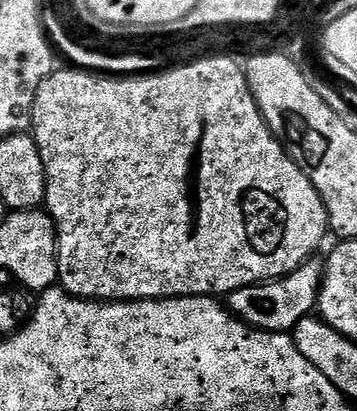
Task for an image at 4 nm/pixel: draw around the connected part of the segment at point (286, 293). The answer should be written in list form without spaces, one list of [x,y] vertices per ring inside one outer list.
[[[313,257],[303,263],[296,271],[284,275],[281,279],[273,279],[254,287],[240,287],[229,291],[226,306],[237,319],[246,325],[257,327],[263,331],[295,331],[298,321],[309,318],[317,310],[320,301],[320,287],[324,283],[325,264]]]

